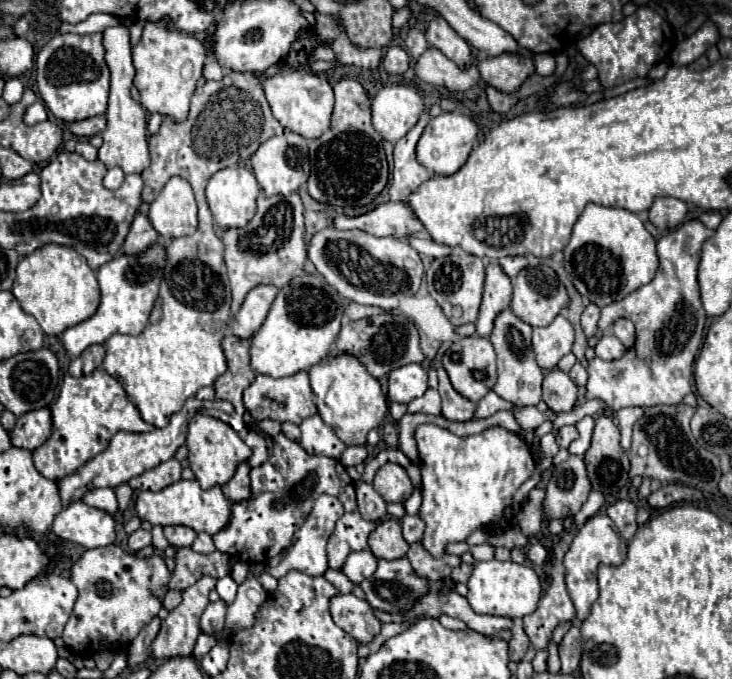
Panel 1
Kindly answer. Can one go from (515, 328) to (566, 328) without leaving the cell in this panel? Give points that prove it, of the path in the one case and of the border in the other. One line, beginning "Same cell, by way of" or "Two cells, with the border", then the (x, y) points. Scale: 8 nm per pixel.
Two cells, with the border (532, 328), (532, 348), (535, 352), (537, 365), (539, 365), (539, 367), (544, 372)

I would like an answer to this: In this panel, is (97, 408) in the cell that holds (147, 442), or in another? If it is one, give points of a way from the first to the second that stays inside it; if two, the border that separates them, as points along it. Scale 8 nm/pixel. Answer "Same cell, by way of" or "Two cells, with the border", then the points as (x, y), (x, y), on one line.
Two cells, with the border (59, 479), (76, 473), (87, 461), (105, 451), (111, 439), (116, 435), (116, 432), (123, 430), (146, 433), (156, 428)

